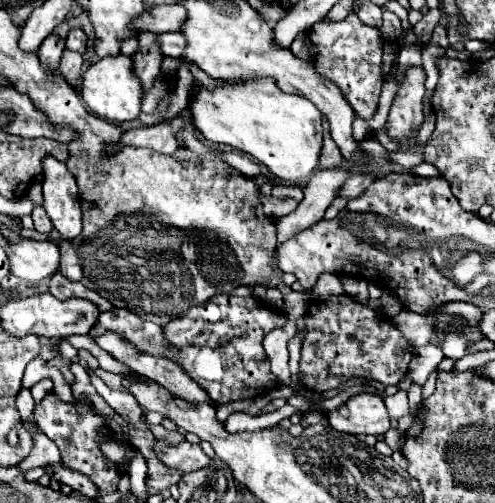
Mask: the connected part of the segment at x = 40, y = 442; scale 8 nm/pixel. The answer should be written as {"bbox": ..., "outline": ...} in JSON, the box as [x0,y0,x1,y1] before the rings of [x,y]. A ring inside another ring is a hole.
{"bbox":[18,424,62,470],"outline":[[[24,424],[24,428],[32,434],[34,438],[34,448],[30,452],[30,456],[26,456],[26,460],[22,460],[18,464],[20,470],[30,470],[30,468],[38,468],[38,466],[54,466],[54,464],[62,464],[60,452],[56,448],[56,444],[38,430],[36,424]]]}

